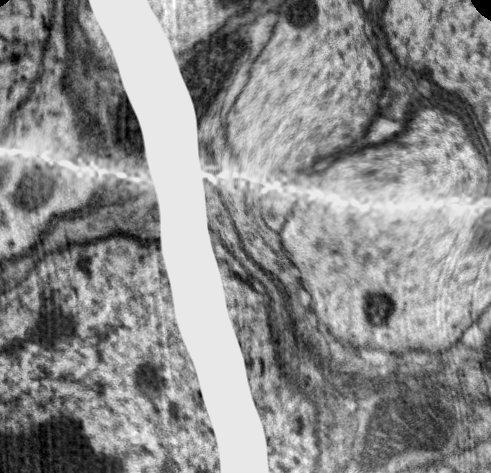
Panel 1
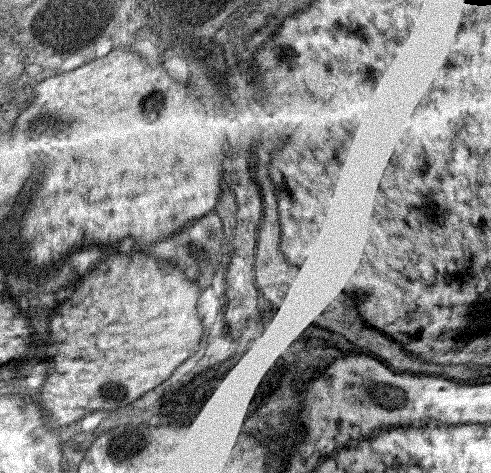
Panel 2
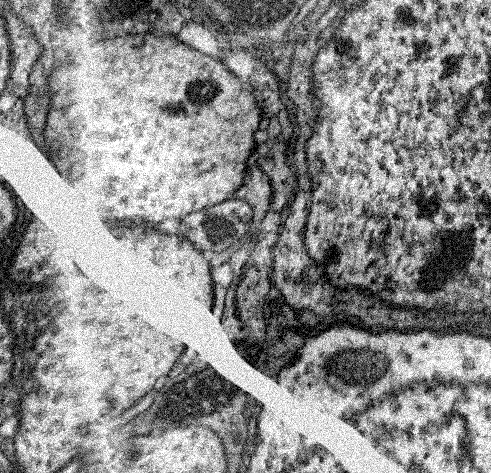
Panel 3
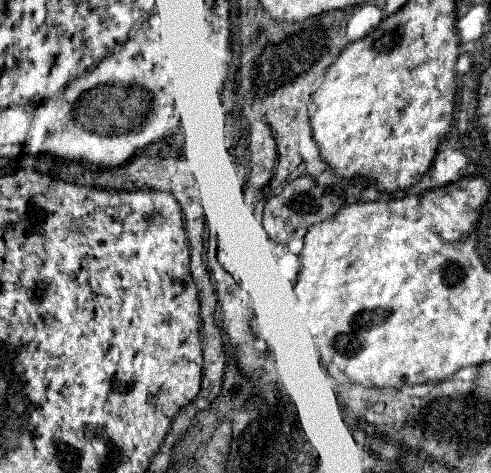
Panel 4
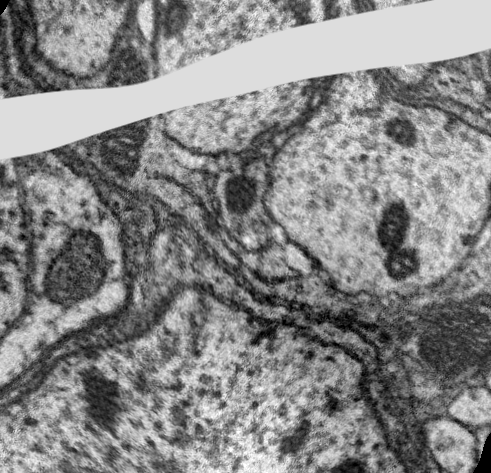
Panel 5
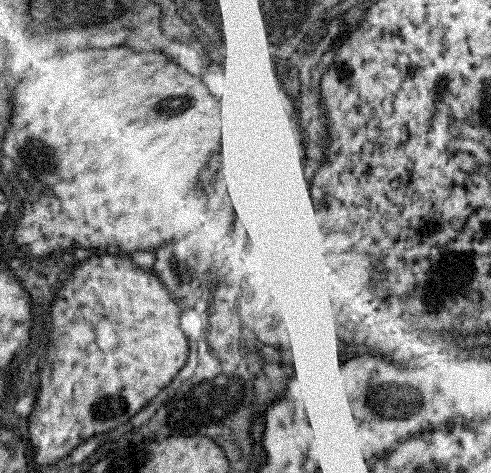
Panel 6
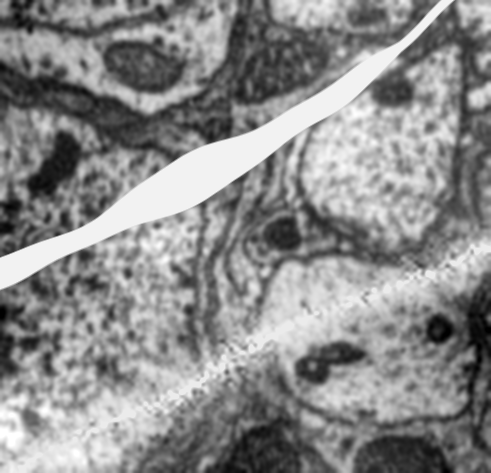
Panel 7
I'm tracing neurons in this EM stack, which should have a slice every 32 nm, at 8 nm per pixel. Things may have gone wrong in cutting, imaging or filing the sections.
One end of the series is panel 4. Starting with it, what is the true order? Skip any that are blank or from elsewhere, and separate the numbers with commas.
4, 5, 7, 3, 6, 2, 1

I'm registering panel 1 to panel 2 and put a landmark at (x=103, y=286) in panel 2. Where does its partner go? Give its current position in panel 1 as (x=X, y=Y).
(x=350, y=120)

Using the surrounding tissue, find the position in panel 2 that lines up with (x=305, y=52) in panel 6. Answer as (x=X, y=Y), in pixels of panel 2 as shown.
(x=230, y=30)

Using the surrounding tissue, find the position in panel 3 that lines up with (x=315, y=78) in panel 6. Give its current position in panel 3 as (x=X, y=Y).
(x=311, y=55)

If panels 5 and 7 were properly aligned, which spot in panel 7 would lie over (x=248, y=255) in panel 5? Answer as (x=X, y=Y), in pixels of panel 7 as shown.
(x=238, y=247)

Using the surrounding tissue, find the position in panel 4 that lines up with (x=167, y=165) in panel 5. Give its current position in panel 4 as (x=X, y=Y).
(x=284, y=126)

